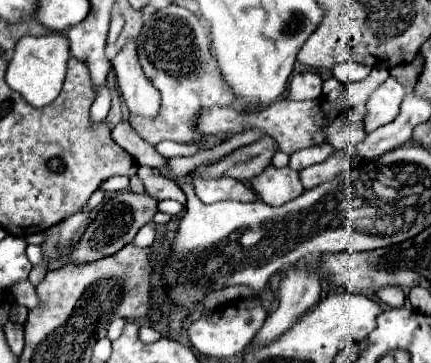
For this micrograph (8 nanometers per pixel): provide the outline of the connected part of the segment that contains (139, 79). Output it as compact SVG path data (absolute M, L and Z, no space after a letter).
M127 42L123 46L123 50L113 58L113 68L129 112L145 118L155 118L159 114L161 96L141 70L135 42Z

